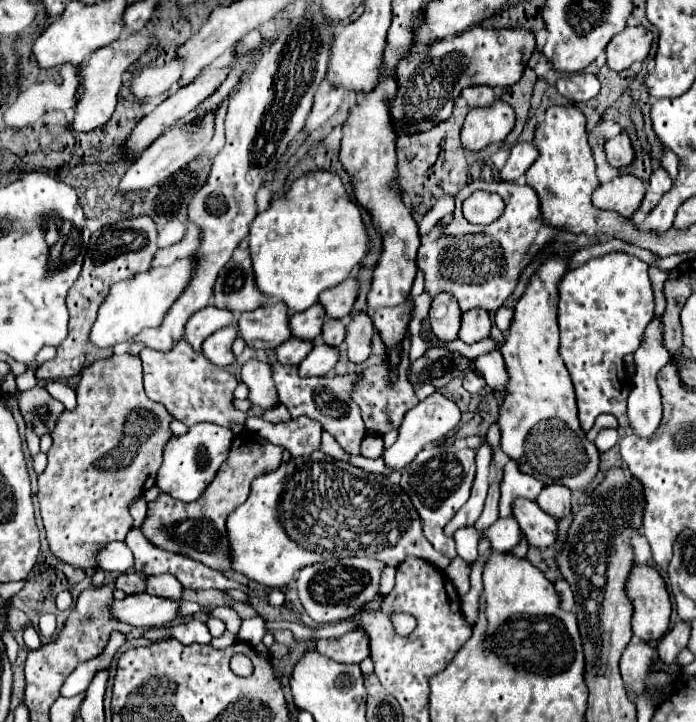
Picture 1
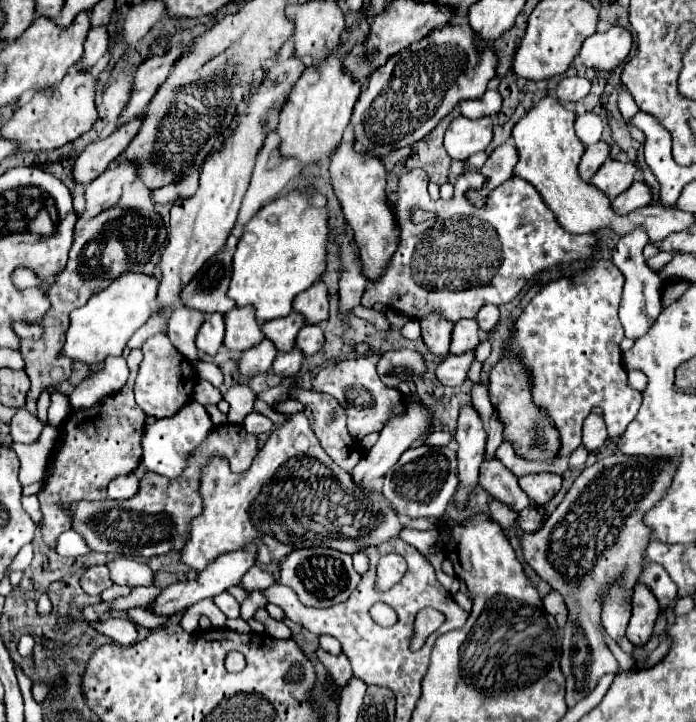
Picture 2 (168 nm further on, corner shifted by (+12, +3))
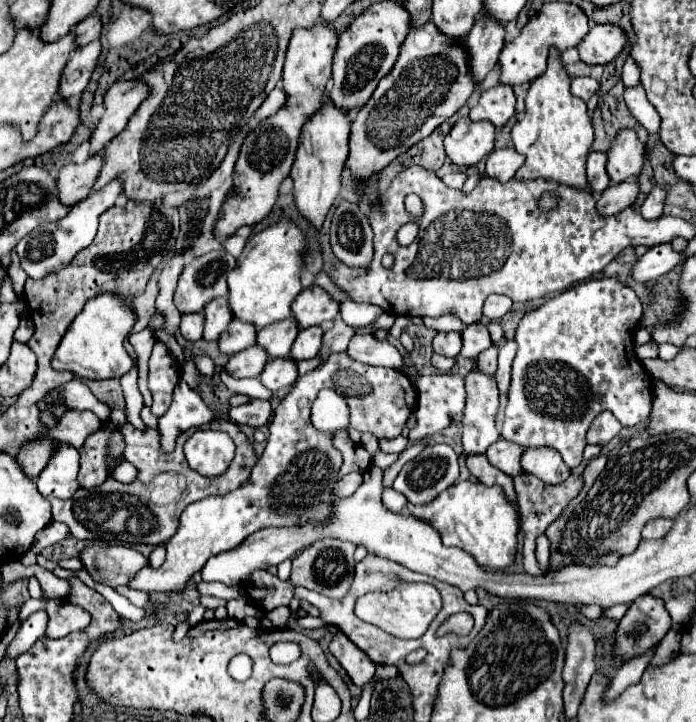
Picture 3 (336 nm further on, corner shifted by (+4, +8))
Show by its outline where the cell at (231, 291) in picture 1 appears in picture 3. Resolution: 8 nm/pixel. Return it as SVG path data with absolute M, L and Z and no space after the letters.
M212 250L194 258L180 274L174 304L180 312L200 312L204 306L228 294L226 276L236 266L236 258L226 250Z

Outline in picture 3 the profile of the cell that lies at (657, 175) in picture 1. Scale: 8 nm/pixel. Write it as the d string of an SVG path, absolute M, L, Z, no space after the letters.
M620 182L620 184L614 184L610 188L606 188L598 202L596 202L596 208L600 210L600 214L616 214L616 212L622 212L630 206L634 206L634 202L638 200L638 194L640 194L640 186L638 182Z

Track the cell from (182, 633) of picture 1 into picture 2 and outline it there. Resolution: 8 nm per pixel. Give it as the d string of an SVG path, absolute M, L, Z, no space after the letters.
M110 617L106 621L96 621L96 625L92 625L98 633L106 635L108 639L120 643L120 645L132 645L138 637L136 633L136 625L128 619L118 619L118 617Z

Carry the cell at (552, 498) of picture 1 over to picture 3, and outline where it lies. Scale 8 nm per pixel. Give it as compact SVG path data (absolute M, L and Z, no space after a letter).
M552 448L526 450L522 454L522 468L524 472L534 474L546 484L558 484L570 476L570 468L564 464L560 454Z

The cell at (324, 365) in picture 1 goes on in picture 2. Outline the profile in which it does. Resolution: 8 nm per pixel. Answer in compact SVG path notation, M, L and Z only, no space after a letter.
M292 349L288 353L278 353L272 363L272 371L280 377L294 377L298 375L302 361L304 361L304 355L298 349Z

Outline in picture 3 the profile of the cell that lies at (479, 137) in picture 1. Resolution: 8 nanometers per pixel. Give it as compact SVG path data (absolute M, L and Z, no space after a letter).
M460 118L450 134L444 138L444 146L446 146L446 154L448 158L454 162L454 164L464 164L464 166L470 166L470 164L476 164L480 162L484 156L488 156L492 150L494 150L494 126L492 122L488 120L470 120L470 118Z

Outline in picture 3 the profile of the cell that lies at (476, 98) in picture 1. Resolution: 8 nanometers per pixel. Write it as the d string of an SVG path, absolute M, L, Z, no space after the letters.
M498 84L496 88L490 88L482 92L480 102L470 110L472 120L490 120L496 128L504 126L514 116L516 96L512 92L512 86Z

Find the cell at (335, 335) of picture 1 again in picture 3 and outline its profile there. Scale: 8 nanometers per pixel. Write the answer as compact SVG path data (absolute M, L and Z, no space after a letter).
M310 326L310 328L302 328L298 332L296 342L292 344L292 352L290 356L294 360L304 360L304 358L314 358L318 354L318 350L322 348L322 334L324 330L320 326Z

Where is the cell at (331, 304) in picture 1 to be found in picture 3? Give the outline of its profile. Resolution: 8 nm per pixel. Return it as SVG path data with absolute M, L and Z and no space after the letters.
M316 284L304 288L292 302L292 314L302 328L334 320L338 316L338 308L340 306Z

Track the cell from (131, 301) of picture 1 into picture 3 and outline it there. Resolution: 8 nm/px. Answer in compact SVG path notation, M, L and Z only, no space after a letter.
M114 292L94 296L84 304L84 310L74 318L68 332L64 334L54 358L54 370L70 370L86 380L122 378L132 366L132 358L124 350L124 338L132 332L138 316L132 308L132 300L124 300Z

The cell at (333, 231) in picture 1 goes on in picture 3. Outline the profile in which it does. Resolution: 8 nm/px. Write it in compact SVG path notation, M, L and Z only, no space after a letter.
M278 216L274 224L268 224L264 230L250 236L238 258L238 268L228 274L228 300L234 318L252 322L256 328L264 328L292 316L290 306L300 294L300 274L306 268L306 256L308 238L304 230L288 216Z

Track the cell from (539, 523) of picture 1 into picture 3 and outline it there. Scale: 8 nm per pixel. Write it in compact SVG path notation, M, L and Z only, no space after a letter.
M498 440L486 450L486 458L492 466L502 470L504 474L508 474L510 478L516 478L522 474L522 466L520 466L522 452L524 450L520 450L520 446L512 444L512 442Z

